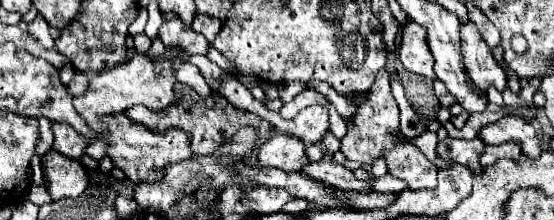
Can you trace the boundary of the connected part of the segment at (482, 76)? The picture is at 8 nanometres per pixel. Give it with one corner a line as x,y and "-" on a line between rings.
473,23
461,29
461,55
469,77
479,89
487,91
489,87
497,87
499,91
503,91
507,87
505,73
493,59
493,53
483,43

